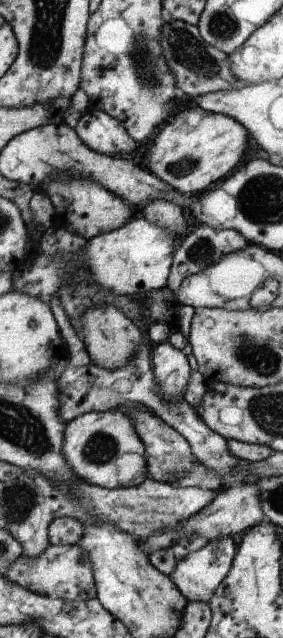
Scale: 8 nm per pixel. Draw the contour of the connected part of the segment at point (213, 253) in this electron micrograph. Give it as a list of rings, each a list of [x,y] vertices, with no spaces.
[[[201,223],[185,237],[178,240],[172,276],[168,282],[169,287],[175,292],[182,286],[182,283],[190,276],[198,274],[214,263],[222,260],[223,256],[229,255],[234,251],[244,250],[250,244],[241,232],[234,229],[217,229],[210,225]]]

